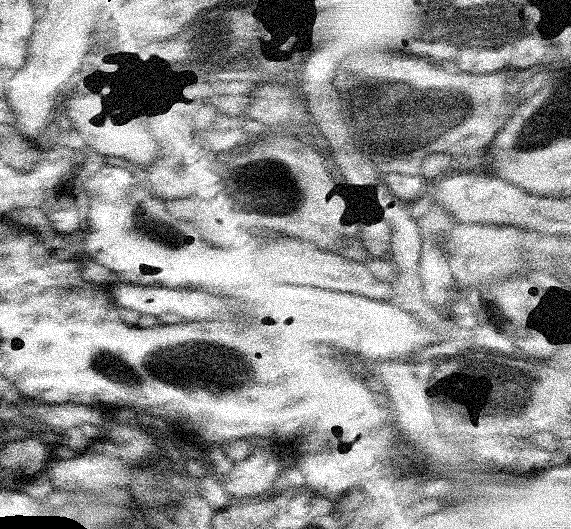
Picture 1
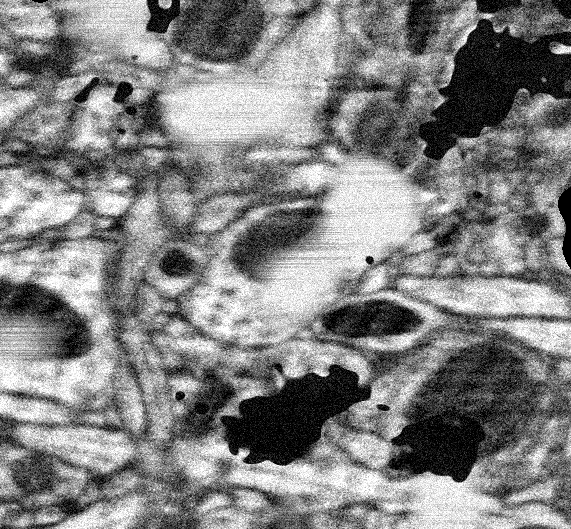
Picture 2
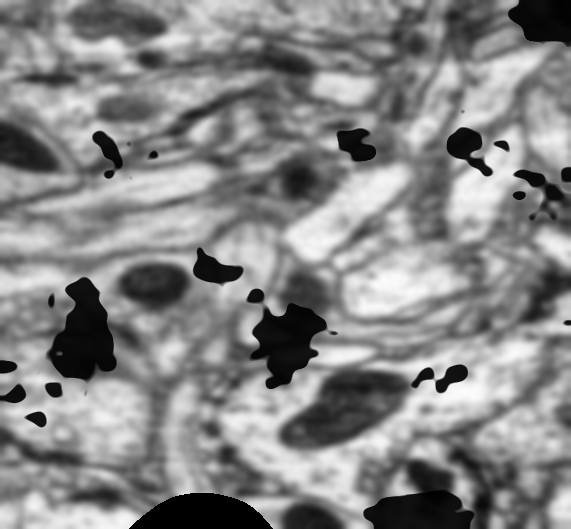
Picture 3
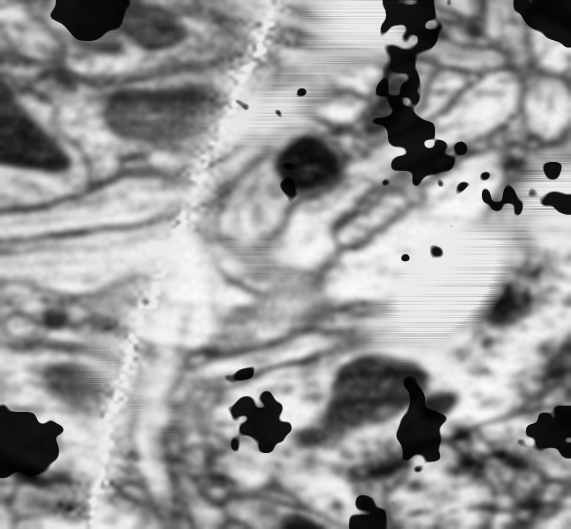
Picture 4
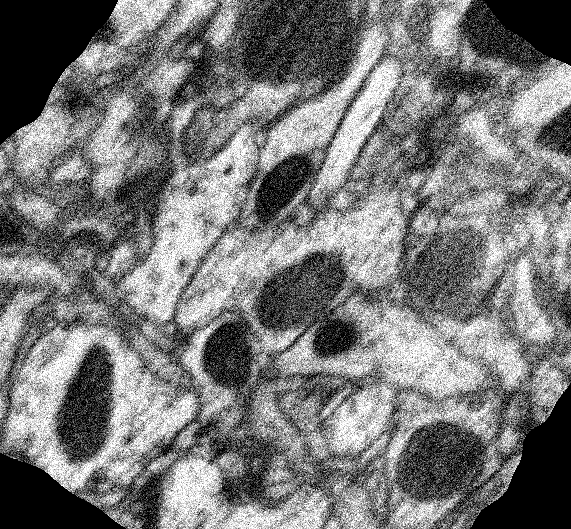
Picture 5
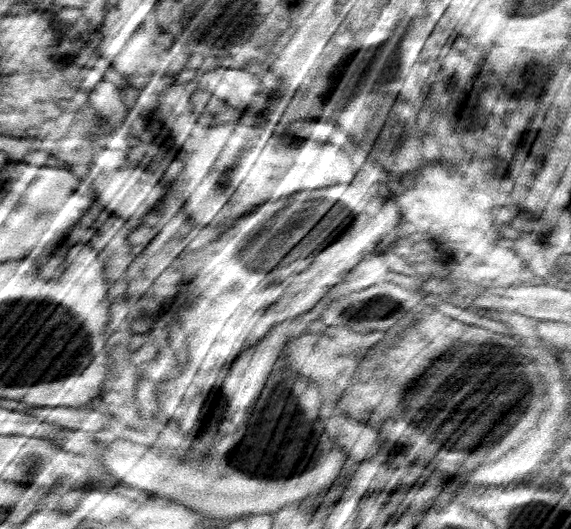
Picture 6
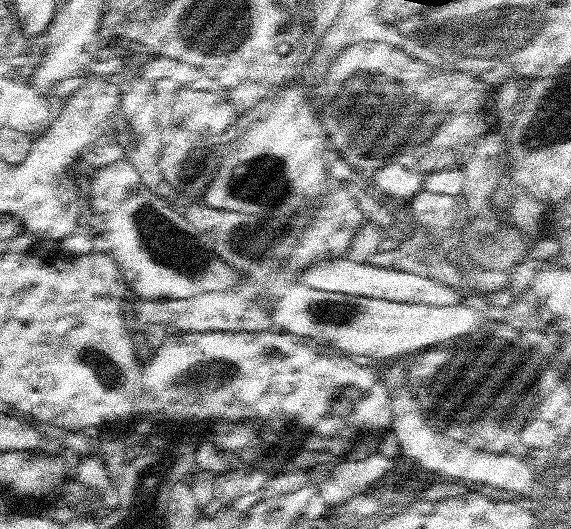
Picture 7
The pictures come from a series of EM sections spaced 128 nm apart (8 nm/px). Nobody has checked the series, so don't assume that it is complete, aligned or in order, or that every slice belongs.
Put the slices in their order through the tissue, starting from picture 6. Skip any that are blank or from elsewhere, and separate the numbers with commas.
6, 2, 5, 7, 1, 4, 3

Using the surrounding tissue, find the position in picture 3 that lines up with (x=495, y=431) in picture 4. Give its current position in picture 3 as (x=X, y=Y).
(x=491, y=432)

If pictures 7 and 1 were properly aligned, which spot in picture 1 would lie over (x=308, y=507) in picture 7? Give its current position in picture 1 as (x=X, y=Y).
(x=308, y=501)

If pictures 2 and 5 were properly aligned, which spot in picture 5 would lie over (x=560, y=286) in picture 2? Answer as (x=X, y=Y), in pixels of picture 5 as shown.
(x=427, y=35)

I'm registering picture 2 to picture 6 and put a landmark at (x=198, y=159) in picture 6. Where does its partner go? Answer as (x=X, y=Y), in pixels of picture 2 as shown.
(x=189, y=160)

